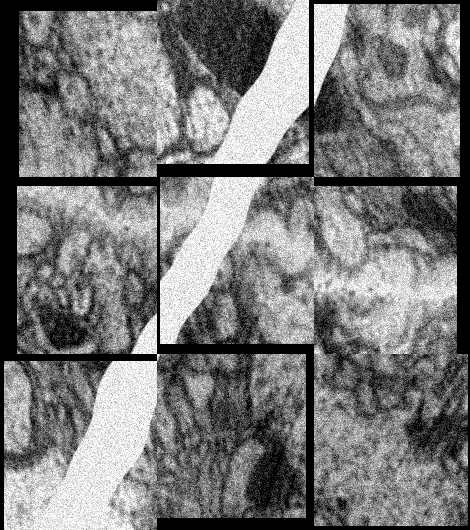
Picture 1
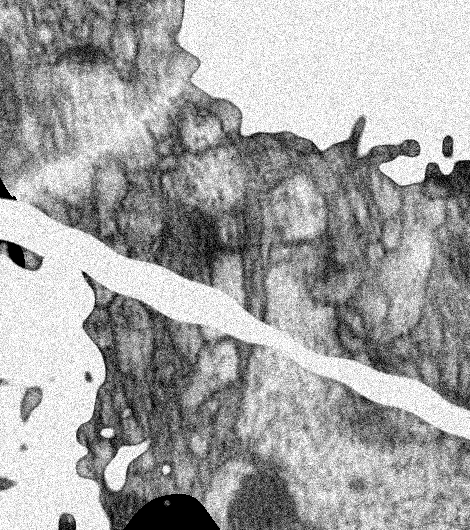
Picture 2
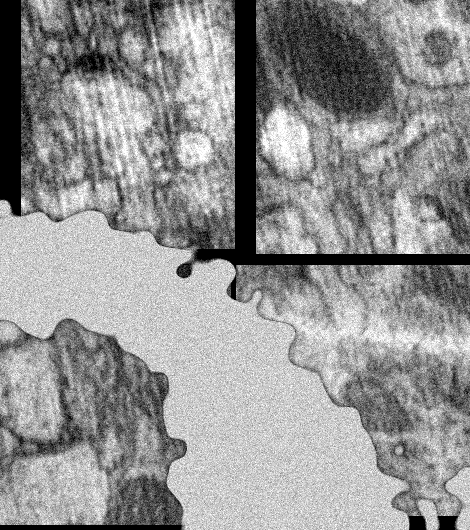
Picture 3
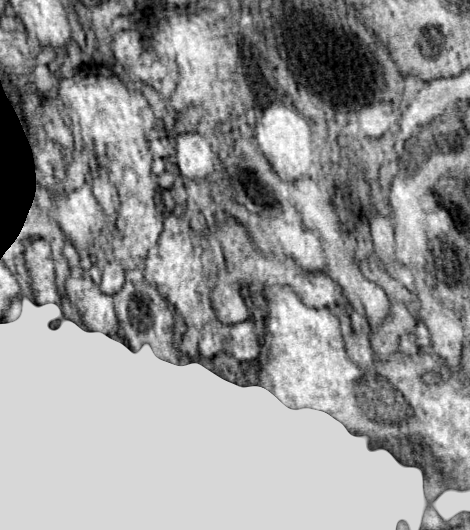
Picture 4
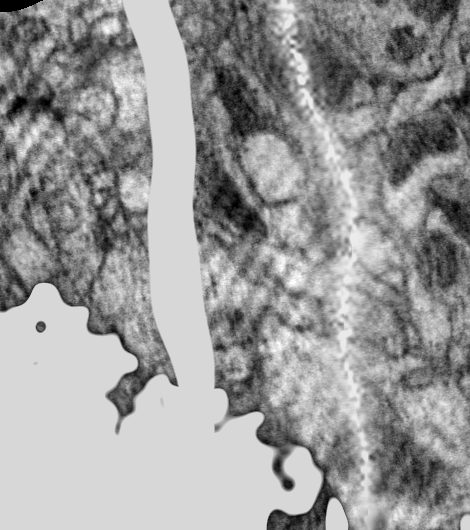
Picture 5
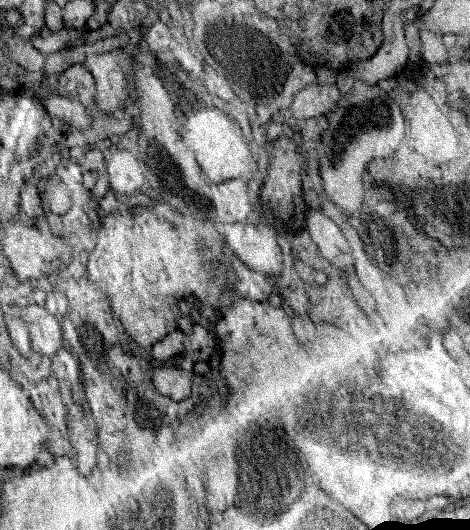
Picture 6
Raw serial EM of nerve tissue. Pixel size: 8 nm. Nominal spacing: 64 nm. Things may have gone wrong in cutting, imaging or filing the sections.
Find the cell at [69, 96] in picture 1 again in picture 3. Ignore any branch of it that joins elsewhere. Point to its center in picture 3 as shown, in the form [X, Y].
[133, 45]

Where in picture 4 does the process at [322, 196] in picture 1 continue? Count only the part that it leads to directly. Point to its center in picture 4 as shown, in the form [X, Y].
[382, 228]

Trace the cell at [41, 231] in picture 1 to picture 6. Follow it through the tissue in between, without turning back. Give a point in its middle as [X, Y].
[34, 255]

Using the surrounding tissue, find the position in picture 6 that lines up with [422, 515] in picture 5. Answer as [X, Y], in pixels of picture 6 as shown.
[426, 479]

